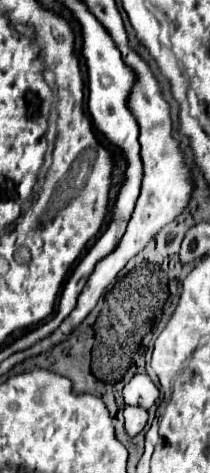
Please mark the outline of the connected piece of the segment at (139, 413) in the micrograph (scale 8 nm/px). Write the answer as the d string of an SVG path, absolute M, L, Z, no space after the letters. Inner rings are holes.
M126 407L124 409L124 429L128 435L138 435L148 421L148 413L142 407Z

